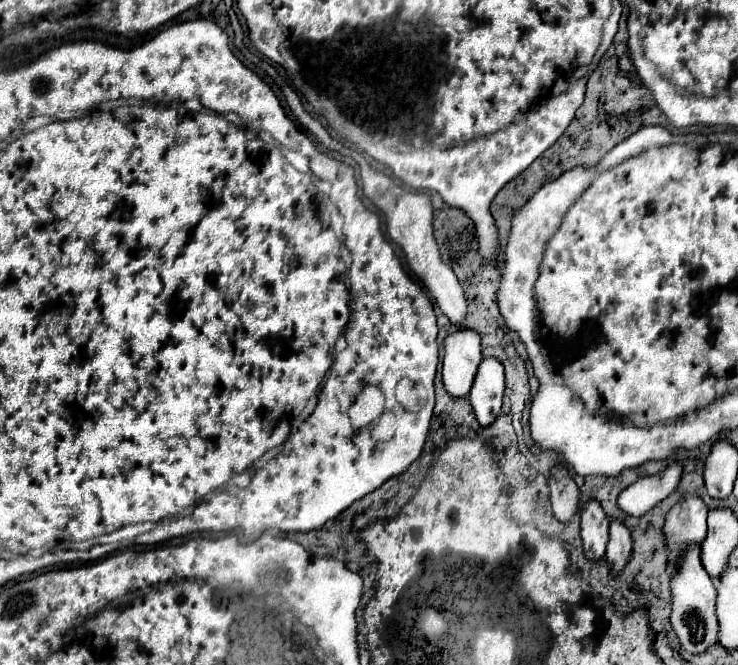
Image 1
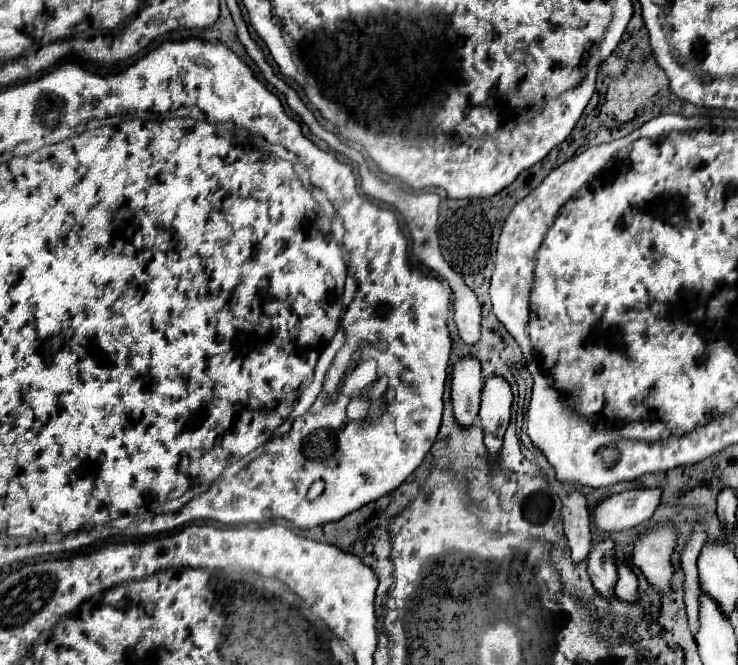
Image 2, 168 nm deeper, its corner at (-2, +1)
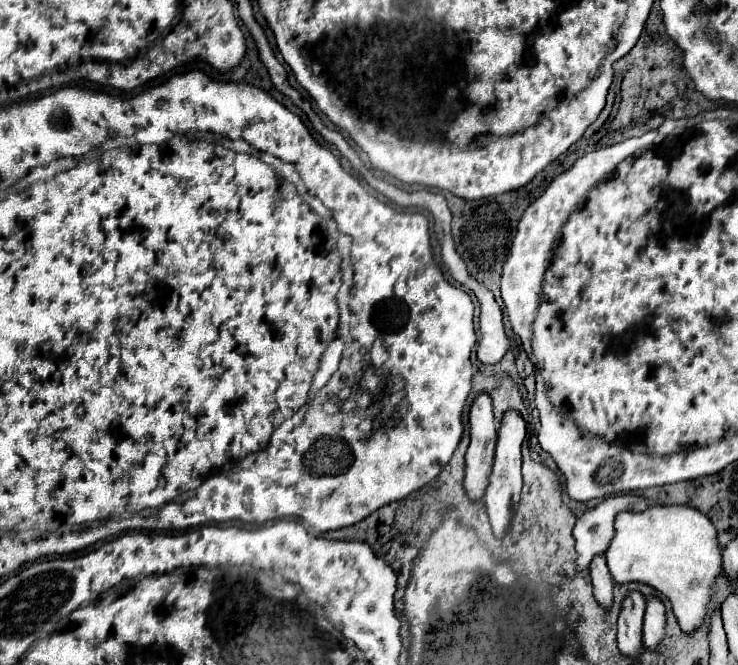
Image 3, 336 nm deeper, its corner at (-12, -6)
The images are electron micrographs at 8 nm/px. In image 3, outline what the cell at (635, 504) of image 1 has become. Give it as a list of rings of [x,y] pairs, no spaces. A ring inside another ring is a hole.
[[[616,495],[616,497],[608,497],[604,499],[598,507],[586,511],[574,527],[574,539],[576,539],[576,571],[584,571],[588,569],[590,561],[604,553],[608,549],[608,541],[612,541],[614,537],[614,519],[620,511],[644,511],[648,509],[648,501],[644,497],[636,497],[636,495]]]

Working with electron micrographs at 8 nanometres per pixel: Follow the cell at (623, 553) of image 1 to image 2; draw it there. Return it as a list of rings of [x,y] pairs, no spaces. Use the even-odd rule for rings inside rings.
[[[624,560],[618,562],[618,582],[616,582],[616,596],[626,602],[634,602],[636,600],[636,588],[638,588],[638,580],[636,580],[636,574],[626,566]]]

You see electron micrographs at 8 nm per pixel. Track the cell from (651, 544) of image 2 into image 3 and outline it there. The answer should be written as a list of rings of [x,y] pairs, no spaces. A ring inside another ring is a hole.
[[[652,505],[642,513],[620,513],[604,559],[614,583],[646,583],[668,597],[686,635],[702,627],[716,577],[722,573],[722,549],[716,541],[716,527],[704,513],[688,505]]]

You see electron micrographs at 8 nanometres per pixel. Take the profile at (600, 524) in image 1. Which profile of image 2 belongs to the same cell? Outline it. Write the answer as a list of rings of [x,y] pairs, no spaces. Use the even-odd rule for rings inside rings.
[[[604,540],[604,542],[596,542],[590,548],[590,554],[586,558],[586,566],[588,566],[588,576],[594,584],[594,588],[602,594],[602,596],[612,596],[614,594],[614,586],[616,586],[616,566],[614,566],[614,542],[612,540]]]

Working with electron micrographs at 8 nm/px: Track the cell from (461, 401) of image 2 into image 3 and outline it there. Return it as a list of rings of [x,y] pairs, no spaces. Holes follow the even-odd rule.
[[[482,393],[476,397],[470,409],[470,447],[466,451],[464,489],[472,501],[480,501],[488,489],[496,441],[498,435],[492,413],[492,399]]]

